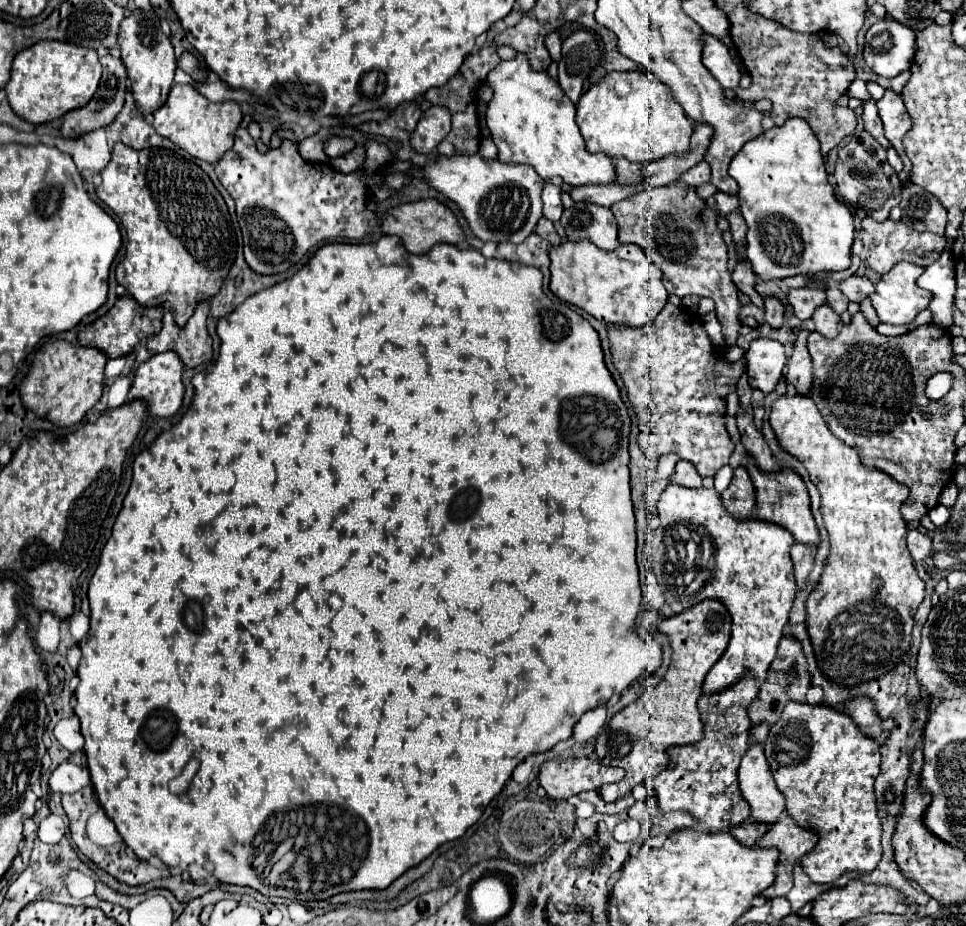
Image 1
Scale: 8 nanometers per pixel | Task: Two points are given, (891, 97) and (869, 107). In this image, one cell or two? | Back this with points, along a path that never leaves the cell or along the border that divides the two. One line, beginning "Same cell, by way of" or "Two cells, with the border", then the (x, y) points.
Two cells, with the border (876, 101), (879, 118), (881, 118), (881, 122), (883, 125), (883, 134), (885, 135), (885, 138), (887, 138), (887, 140), (889, 141), (890, 146)

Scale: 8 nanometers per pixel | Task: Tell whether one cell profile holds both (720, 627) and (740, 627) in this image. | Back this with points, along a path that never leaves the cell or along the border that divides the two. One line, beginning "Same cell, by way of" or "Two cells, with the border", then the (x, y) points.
Two cells, with the border (684, 612), (710, 599), (719, 600), (719, 602), (722, 602), (727, 607), (732, 620), (731, 637), (723, 657), (713, 666)

